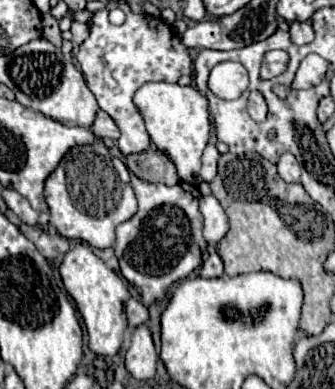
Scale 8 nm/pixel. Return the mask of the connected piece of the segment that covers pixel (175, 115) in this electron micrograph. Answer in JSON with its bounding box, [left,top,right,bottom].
[134,81,210,185]

